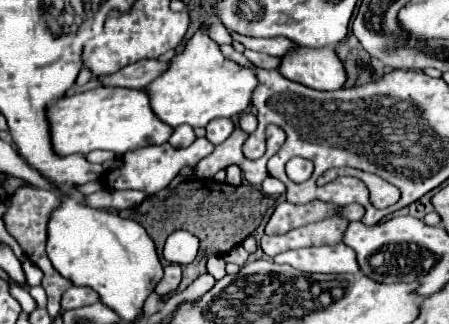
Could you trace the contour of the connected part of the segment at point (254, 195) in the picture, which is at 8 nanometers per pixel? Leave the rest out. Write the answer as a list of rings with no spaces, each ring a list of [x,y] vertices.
[[[186,180],[180,182],[164,200],[164,192],[158,192],[154,196],[148,196],[140,206],[122,210],[120,216],[132,218],[136,222],[142,222],[146,232],[152,236],[156,250],[162,252],[164,240],[168,234],[172,234],[178,228],[190,230],[194,236],[200,238],[200,254],[192,262],[192,278],[196,280],[200,274],[206,272],[206,258],[208,256],[224,256],[234,246],[242,244],[264,220],[268,208],[276,204],[276,198],[262,194],[258,188],[250,184],[242,186],[230,186],[220,184],[216,180]]]

